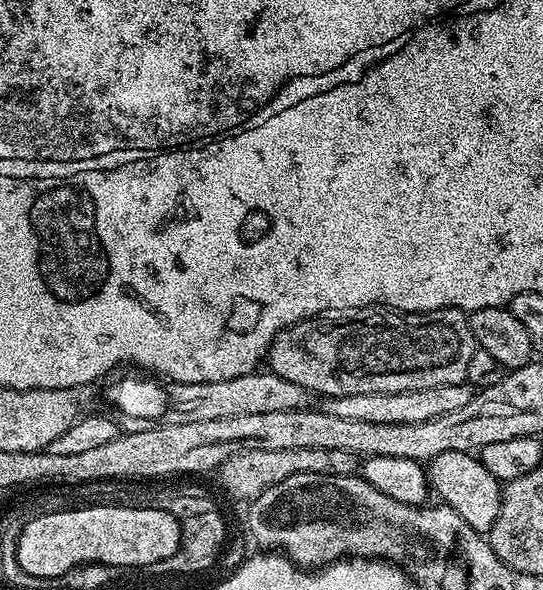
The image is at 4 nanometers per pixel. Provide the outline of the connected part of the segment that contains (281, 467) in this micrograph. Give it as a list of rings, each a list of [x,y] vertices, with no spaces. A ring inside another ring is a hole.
[[[301,448],[300,450],[252,450],[251,452],[239,452],[236,456],[229,456],[223,462],[220,475],[222,484],[230,496],[238,500],[249,502],[264,494],[268,486],[276,486],[276,482],[284,482],[292,474],[328,474],[329,476],[353,476],[359,471],[360,457],[348,450],[316,450],[315,448]]]

